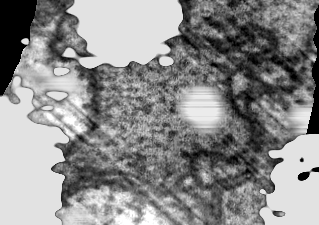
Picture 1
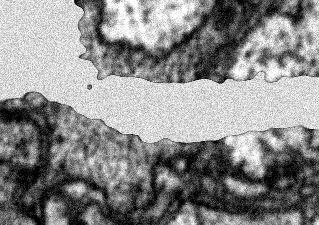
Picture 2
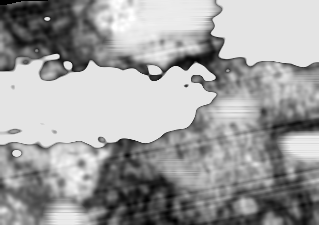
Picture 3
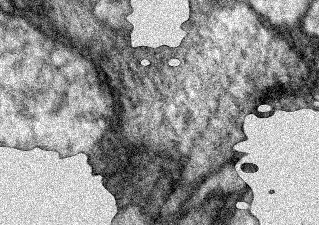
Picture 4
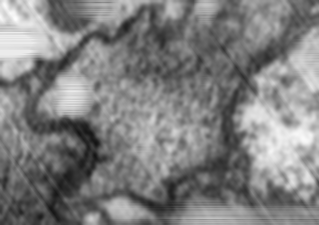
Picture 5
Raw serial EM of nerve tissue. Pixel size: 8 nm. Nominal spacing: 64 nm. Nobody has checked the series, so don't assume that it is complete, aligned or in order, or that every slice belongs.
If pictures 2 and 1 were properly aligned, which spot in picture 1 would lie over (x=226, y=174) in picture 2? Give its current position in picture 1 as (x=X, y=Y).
(x=183, y=224)

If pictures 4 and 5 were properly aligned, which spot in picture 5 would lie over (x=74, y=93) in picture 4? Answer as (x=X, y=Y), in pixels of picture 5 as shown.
(x=269, y=107)

